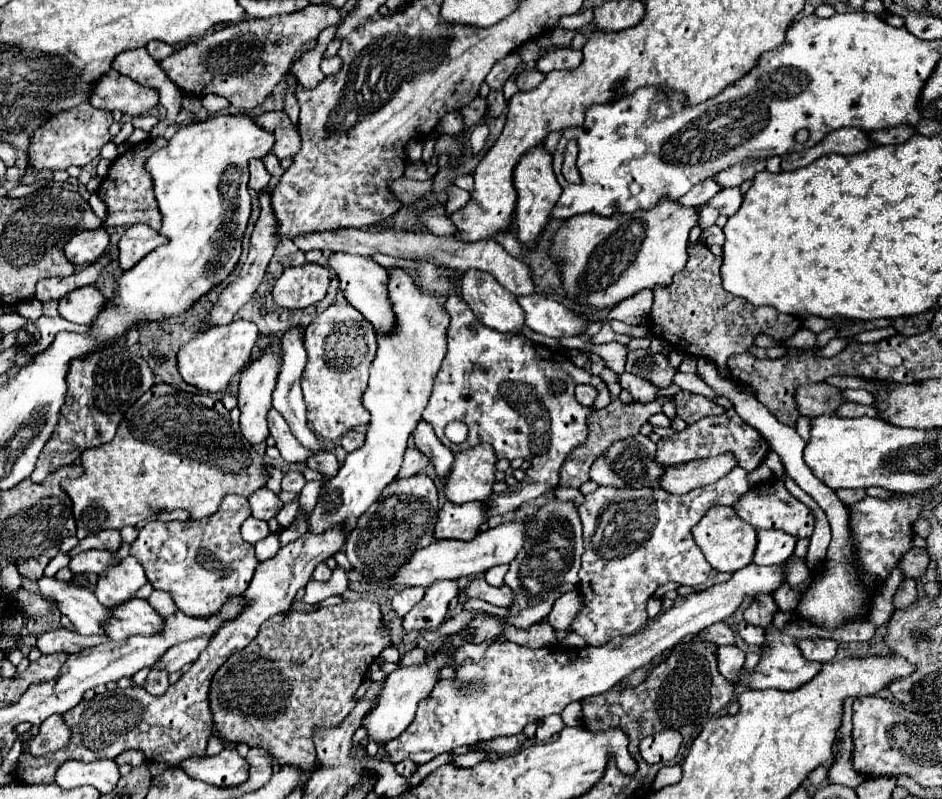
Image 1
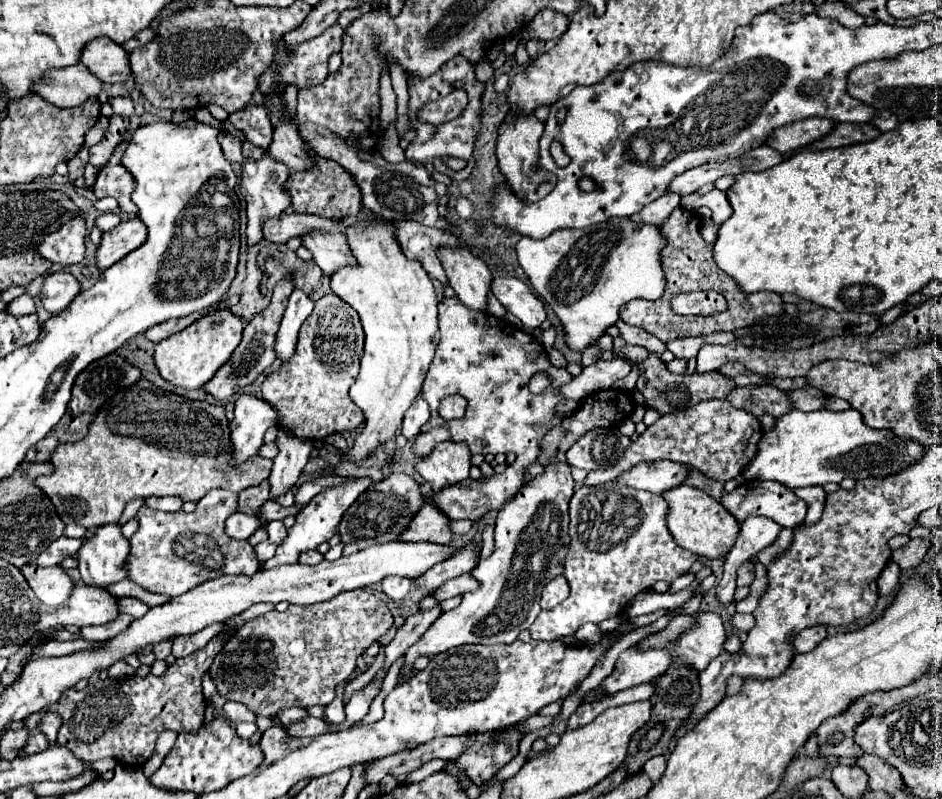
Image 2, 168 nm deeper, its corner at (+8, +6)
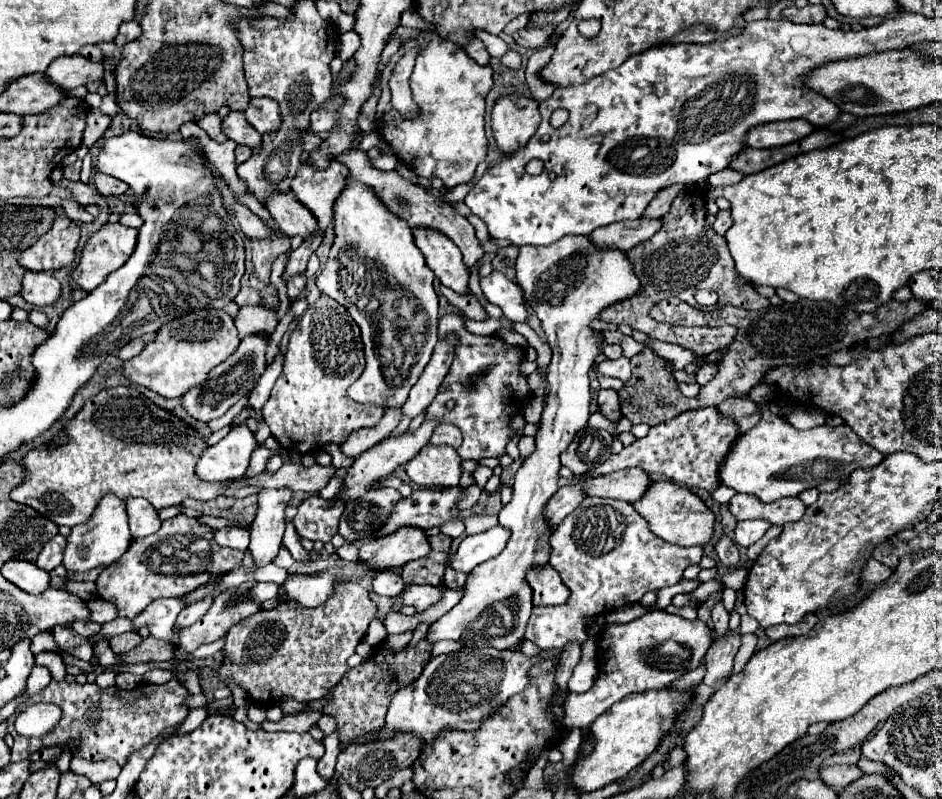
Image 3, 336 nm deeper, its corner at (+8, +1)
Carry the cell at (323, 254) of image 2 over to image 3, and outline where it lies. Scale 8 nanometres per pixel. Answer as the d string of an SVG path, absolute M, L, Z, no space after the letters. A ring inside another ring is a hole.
M286 192L280 196L270 196L268 204L264 204L270 216L278 222L282 234L286 236L302 236L304 240L314 234L316 218L312 212L296 200L294 192Z

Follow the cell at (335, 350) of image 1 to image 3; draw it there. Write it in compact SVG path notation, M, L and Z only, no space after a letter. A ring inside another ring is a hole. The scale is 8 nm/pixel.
M320 296L296 322L290 334L284 368L276 380L262 416L272 436L290 454L312 454L326 444L342 444L352 430L378 424L384 408L360 404L348 398L348 386L364 370L364 346L360 328L348 310L328 296Z

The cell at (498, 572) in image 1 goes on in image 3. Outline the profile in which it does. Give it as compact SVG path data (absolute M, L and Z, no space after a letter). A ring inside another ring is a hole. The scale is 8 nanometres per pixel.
M474 514L474 516L468 516L462 520L464 526L466 526L466 532L484 532L484 530L490 530L498 524L498 518L496 516L482 516L482 514Z

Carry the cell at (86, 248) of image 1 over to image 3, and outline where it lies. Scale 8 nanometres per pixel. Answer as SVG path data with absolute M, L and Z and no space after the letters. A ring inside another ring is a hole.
M60 214L52 222L52 228L40 236L32 248L26 248L20 254L20 266L26 270L58 270L70 266L76 258L78 240L80 226Z

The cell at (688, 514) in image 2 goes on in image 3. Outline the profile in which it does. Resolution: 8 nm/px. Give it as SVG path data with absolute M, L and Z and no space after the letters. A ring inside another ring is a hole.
M652 480L644 496L632 502L636 512L644 516L648 528L658 538L678 544L678 546L704 546L714 534L714 514L706 508L706 504L692 494L688 488L682 488L670 480Z

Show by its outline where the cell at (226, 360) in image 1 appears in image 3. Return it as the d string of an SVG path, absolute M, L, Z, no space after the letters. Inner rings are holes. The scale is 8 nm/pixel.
M224 310L188 312L180 318L164 324L164 328L160 328L156 332L156 338L152 342L148 342L138 356L134 356L132 360L126 360L122 366L122 376L128 382L144 386L144 388L148 388L148 390L152 390L164 398L180 398L184 392L188 392L188 388L204 382L206 376L210 374L210 370L214 366L218 366L220 362L224 362L236 350L236 344L240 344L240 338L236 334L236 326L232 324L230 314L226 314Z

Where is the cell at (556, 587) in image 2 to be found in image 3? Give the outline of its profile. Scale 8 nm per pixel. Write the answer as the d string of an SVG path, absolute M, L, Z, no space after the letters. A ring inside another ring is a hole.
M532 566L524 578L532 586L532 602L534 606L552 606L566 604L570 592L566 584L560 580L558 572L550 566Z

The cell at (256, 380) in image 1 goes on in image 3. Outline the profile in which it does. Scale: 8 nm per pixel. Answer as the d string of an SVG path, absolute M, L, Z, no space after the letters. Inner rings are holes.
M234 426L226 438L202 452L196 474L206 482L238 480L246 472L254 448L254 434L246 426Z

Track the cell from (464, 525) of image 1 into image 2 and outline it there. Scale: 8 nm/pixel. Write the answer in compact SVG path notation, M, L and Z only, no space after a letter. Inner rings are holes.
M428 501L408 525L408 529L398 537L402 541L434 541L434 543L450 543L454 531L450 529L450 519Z

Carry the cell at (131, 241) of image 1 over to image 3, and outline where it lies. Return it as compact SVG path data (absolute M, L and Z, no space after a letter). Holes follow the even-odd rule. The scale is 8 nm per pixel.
M104 224L102 228L98 228L88 238L78 266L70 272L70 276L78 284L78 288L82 288L84 292L92 292L96 286L100 286L108 278L108 274L118 270L132 256L134 246L136 246L136 236L138 236L138 230L122 226L122 224Z

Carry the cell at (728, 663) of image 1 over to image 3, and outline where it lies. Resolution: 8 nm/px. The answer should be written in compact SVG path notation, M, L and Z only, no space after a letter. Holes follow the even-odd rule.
M664 610L648 612L648 614L644 614L632 622L626 622L626 624L606 624L598 636L600 674L588 692L568 694L568 700L564 702L564 712L566 712L564 726L566 728L588 728L602 712L606 712L620 698L634 694L634 692L644 692L650 688L658 690L658 688L668 686L670 682L680 678L684 672L694 670L702 662L710 644L712 644L712 630L702 620L684 620L684 618L668 614Z

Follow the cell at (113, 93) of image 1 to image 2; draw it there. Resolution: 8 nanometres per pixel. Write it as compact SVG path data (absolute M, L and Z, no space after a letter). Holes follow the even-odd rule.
M82 63L48 71L38 83L32 85L32 93L42 95L56 107L78 107L90 97L98 97L104 83L96 79Z

